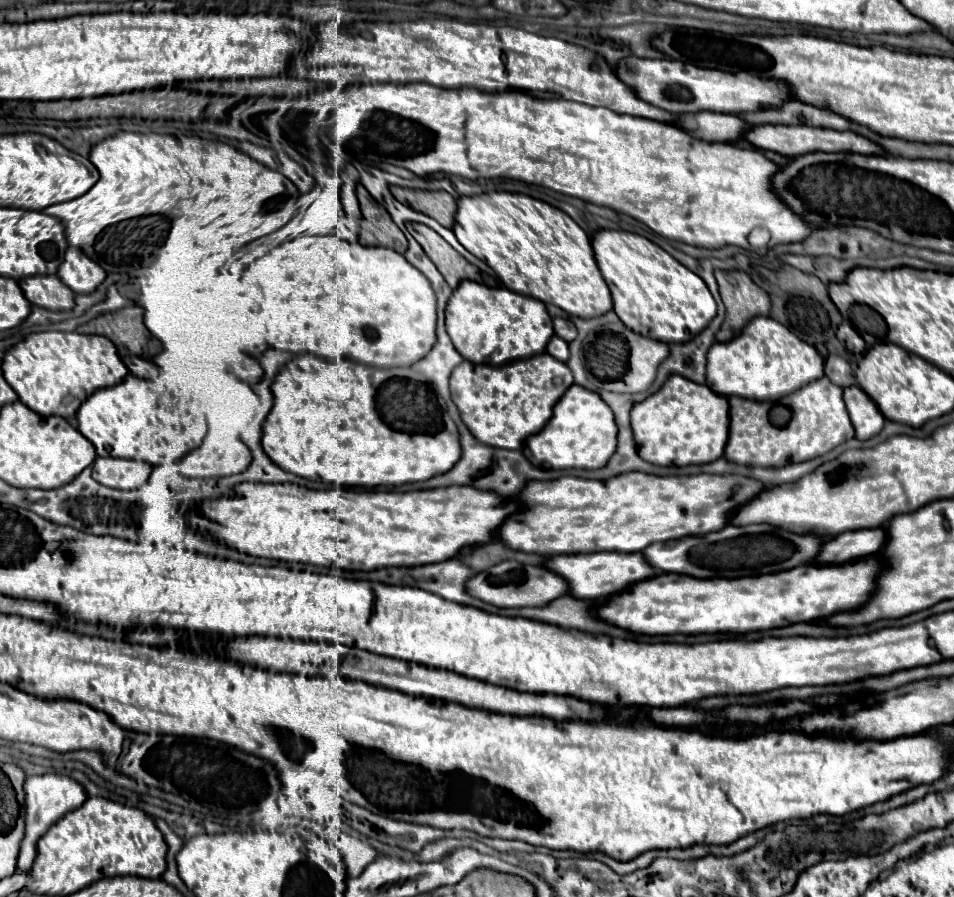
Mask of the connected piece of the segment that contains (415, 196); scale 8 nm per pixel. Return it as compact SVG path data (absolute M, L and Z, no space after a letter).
M390 186L394 198L402 204L408 204L416 212L428 214L438 220L442 226L452 228L456 216L456 200L448 192L428 192L428 190L410 190L400 186Z

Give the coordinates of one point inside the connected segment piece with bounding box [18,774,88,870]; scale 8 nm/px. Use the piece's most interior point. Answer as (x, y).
(48, 797)

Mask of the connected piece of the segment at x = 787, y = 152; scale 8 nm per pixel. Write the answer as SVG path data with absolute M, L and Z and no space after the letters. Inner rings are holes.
M762 124L752 126L744 132L744 138L760 150L772 150L782 156L800 156L808 152L858 152L858 154L884 154L874 142L854 134L854 132L836 132L826 128L812 128L812 126L782 126L782 124Z

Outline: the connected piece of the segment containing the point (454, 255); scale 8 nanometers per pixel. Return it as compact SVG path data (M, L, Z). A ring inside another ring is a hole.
M408 224L408 232L424 248L428 258L436 264L450 288L456 288L462 280L480 280L480 270L462 258L440 234L424 224Z

